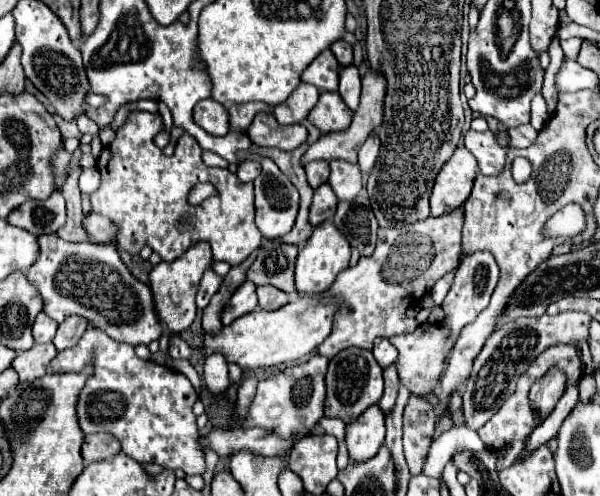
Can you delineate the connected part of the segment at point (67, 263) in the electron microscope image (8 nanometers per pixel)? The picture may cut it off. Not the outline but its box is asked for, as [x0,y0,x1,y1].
[28,234,162,346]

